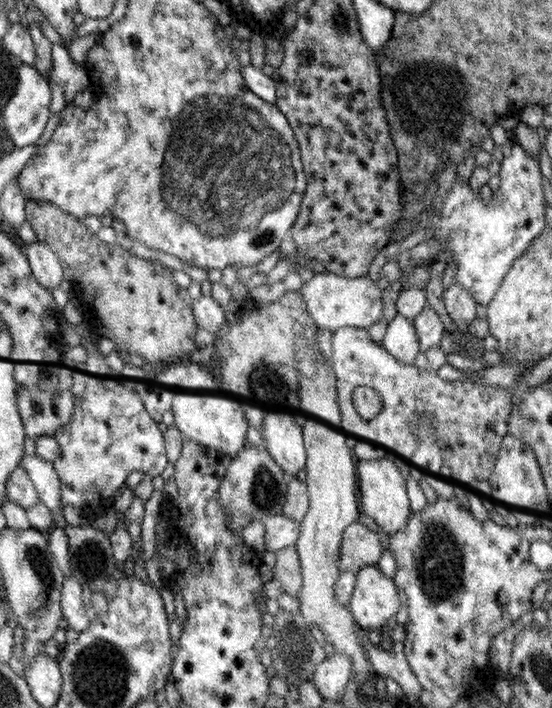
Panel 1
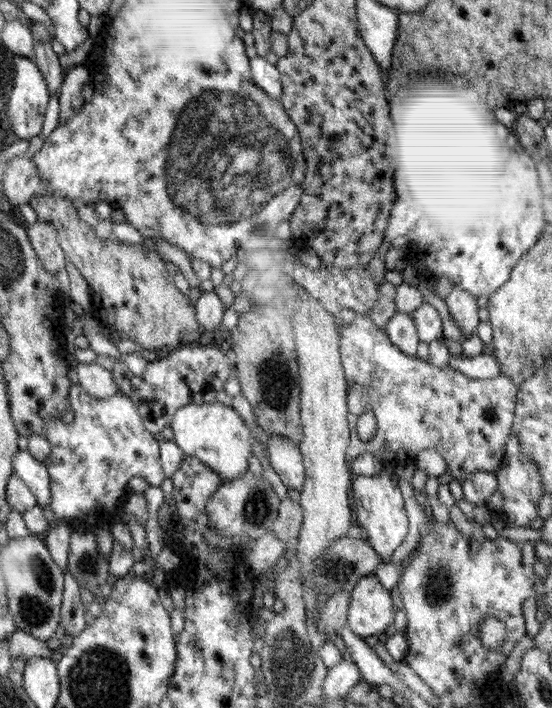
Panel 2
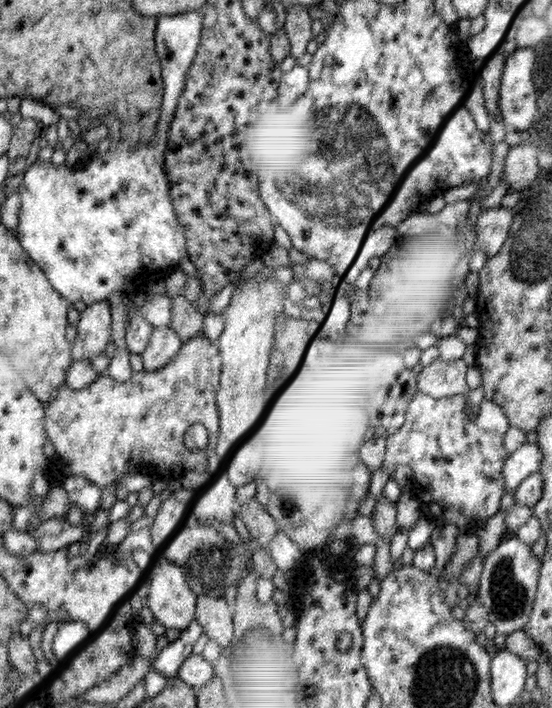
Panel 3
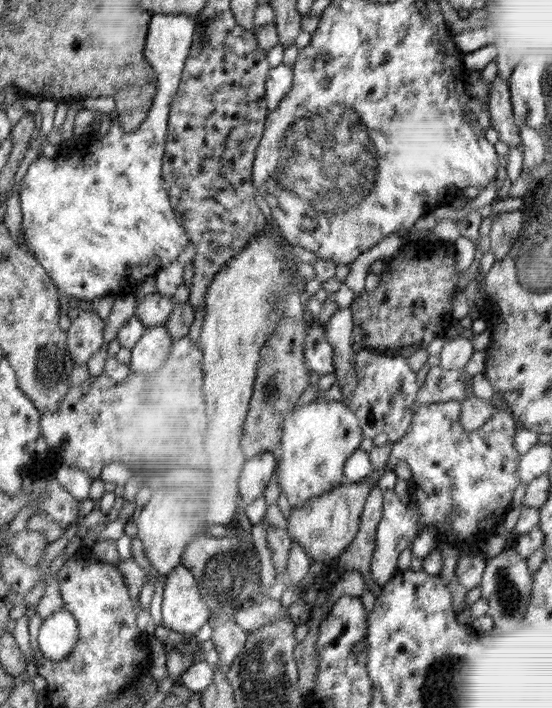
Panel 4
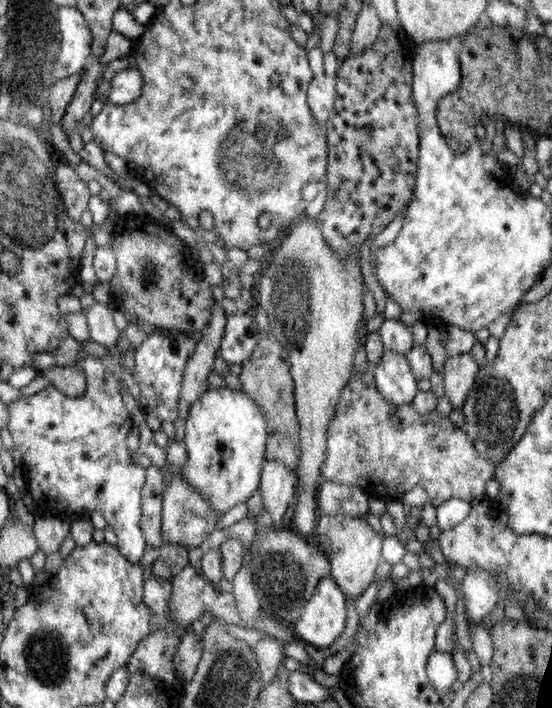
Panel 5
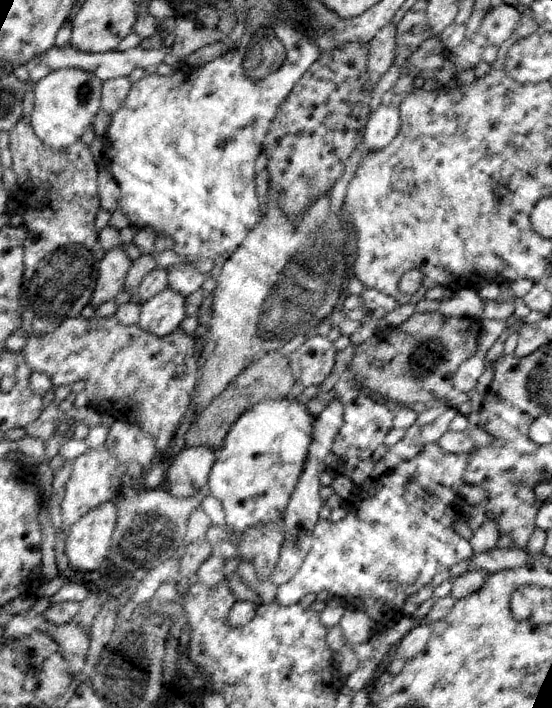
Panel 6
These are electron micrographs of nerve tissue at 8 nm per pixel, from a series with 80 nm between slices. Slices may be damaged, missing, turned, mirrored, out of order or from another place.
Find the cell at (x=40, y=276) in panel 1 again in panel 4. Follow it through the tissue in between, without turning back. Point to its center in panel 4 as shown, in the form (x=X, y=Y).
(x=507, y=227)

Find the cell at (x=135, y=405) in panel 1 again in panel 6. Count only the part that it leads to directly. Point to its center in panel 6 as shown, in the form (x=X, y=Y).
(x=398, y=532)

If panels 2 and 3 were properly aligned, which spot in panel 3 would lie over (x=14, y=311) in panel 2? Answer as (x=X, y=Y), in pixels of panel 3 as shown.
(x=528, y=304)

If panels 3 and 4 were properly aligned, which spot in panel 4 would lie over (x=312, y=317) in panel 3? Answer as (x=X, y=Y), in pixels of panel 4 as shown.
(x=305, y=312)

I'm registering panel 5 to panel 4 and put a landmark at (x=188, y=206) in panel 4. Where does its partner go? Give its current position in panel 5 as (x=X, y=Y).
(x=388, y=224)

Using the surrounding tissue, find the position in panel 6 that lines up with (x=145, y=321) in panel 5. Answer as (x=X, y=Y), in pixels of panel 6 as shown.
(x=402, y=401)

